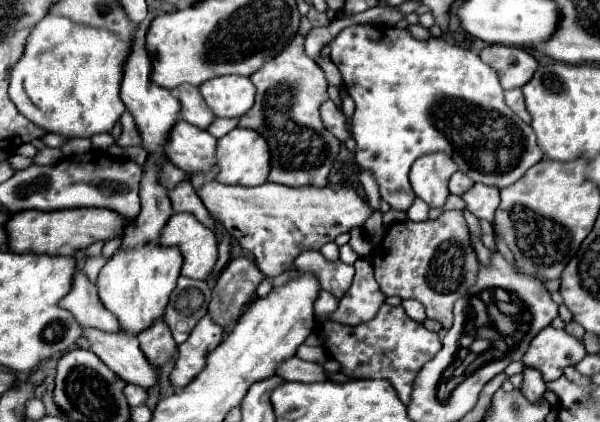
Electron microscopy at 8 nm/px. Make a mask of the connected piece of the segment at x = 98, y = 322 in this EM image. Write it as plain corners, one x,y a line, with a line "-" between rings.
79,261
79,269
73,281
73,289
69,291
67,297
61,299
59,305
71,311
75,319
79,321
79,325
85,329
91,327
91,329
99,329
105,333
123,331
117,317
109,309
105,309
105,305
99,301
97,287
89,283
87,277
81,273
81,261

